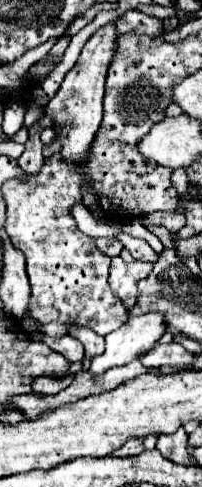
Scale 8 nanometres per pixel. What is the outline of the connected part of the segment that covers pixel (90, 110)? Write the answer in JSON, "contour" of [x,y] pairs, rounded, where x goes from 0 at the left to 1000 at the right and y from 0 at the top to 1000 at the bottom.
{"contour":[[[545,45],[475,62],[446,82],[416,90],[386,127],[366,140],[327,152],[287,193],[228,214],[228,234],[267,246],[267,259],[287,263],[287,275],[267,283],[257,300],[218,300],[218,320],[307,316],[337,329],[406,333],[446,308],[455,283],[495,259],[505,246],[505,201],[515,201],[515,168],[525,168],[525,144],[554,127],[554,107],[574,103],[574,45]]]}

